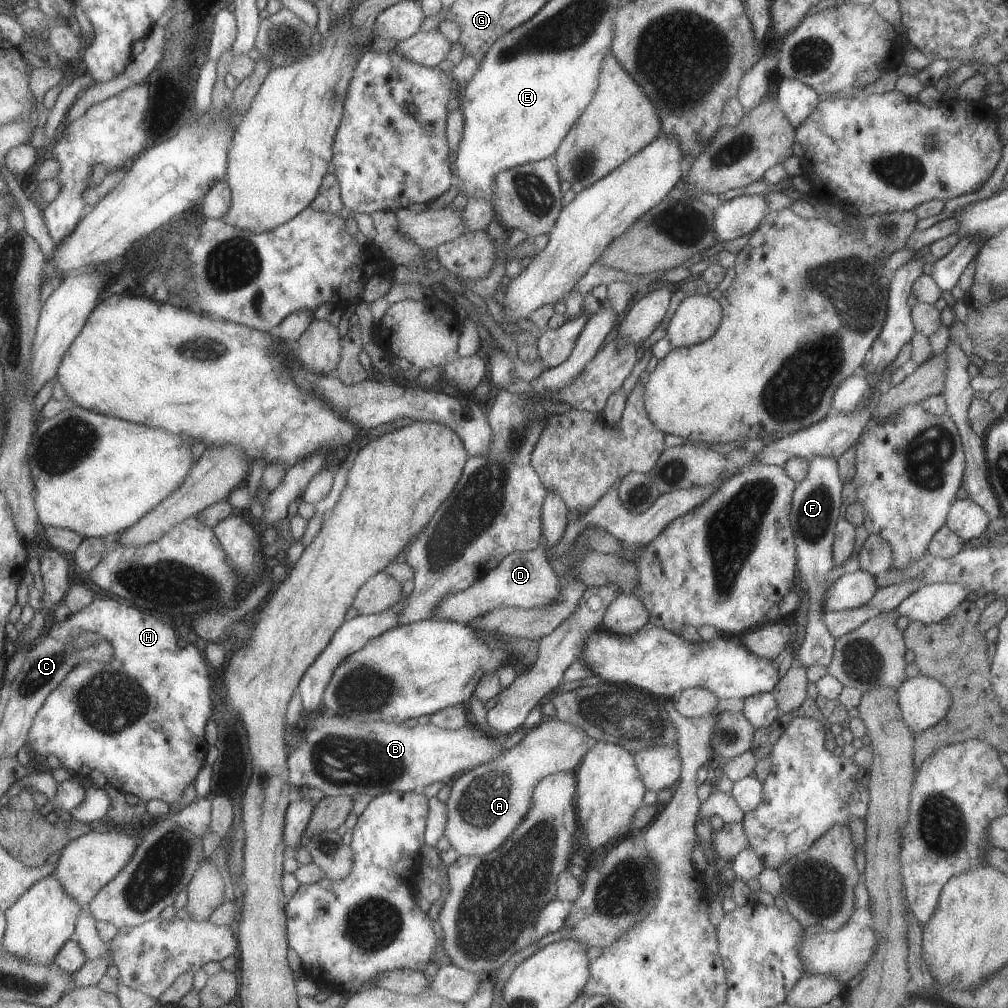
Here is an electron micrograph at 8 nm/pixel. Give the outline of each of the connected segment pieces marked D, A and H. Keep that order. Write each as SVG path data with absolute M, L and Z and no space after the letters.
M539 546L532 551L510 552L497 566L495 566L495 568L492 568L487 574L479 577L473 585L468 586L464 591L459 591L458 593L443 597L436 607L434 617L439 613L442 618L445 618L447 621L455 621L459 624L467 625L468 622L472 621L476 616L501 606L521 607L524 609L544 607L551 603L555 603L558 600L560 589L562 588L560 578L561 576L553 572L546 559L545 547Z
M545 718L526 731L525 737L495 760L465 771L449 782L450 793L444 802L447 818L443 835L459 855L484 855L497 848L529 810L537 783L551 773L574 773L584 754L596 743L582 728L557 718Z
M115 598L95 599L81 612L72 613L64 621L56 621L49 633L65 640L85 630L98 632L111 641L116 657L109 663L83 661L69 672L38 712L27 747L33 749L33 754L57 756L62 766L69 770L79 770L83 764L97 769L105 774L108 783L125 794L139 796L146 804L153 799L173 805L179 803L207 760L210 744L207 738L203 739L203 732L213 714L209 664L197 646L179 644L181 638L177 634L176 621L135 605L121 604Z

